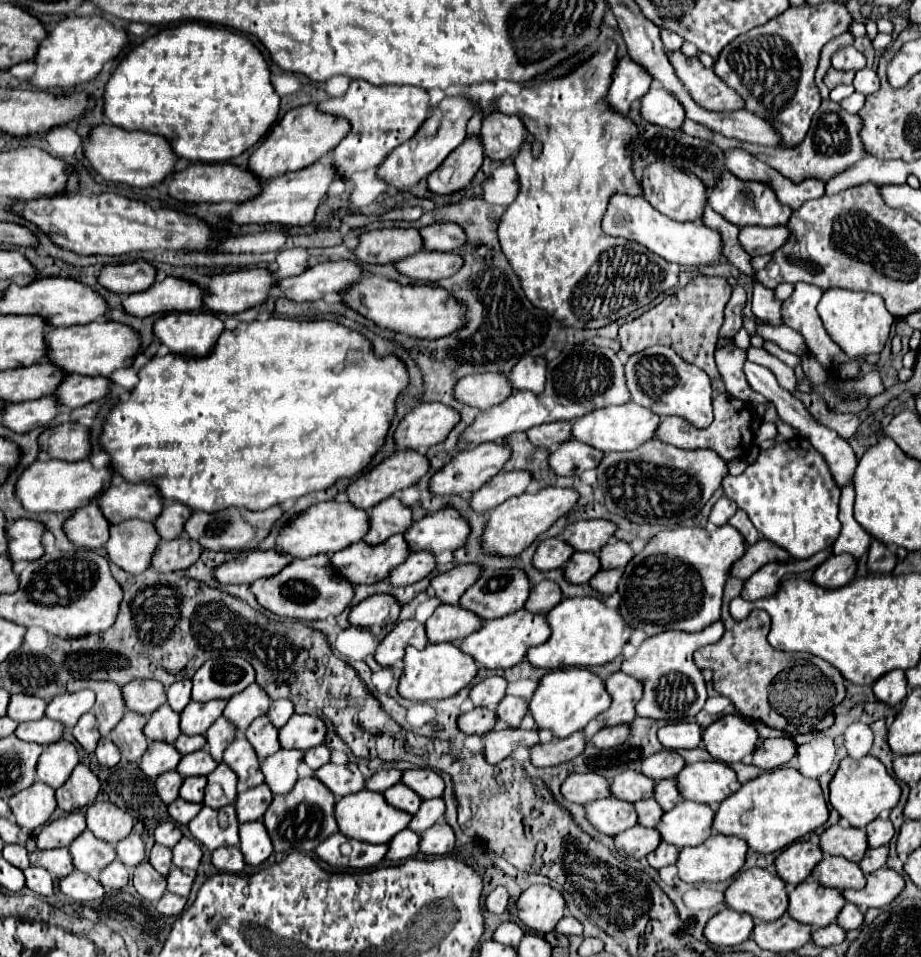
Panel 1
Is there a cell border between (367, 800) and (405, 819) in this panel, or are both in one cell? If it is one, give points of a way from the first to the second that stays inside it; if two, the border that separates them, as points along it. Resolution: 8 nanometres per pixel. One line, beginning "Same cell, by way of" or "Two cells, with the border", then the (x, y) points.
Same cell, by way of (377, 805)

